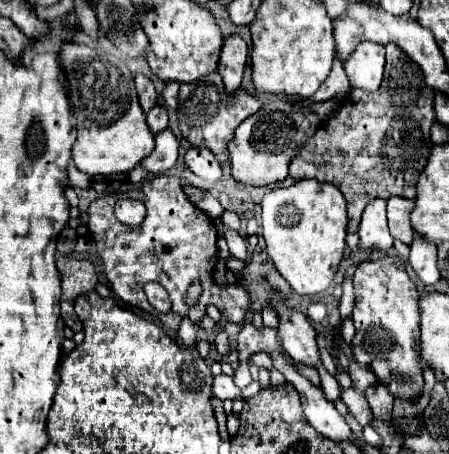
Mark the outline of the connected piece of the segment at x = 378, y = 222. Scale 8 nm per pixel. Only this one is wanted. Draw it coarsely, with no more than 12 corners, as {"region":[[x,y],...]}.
{"region":[[371,200],[363,212],[359,250],[387,252],[385,200]]}

